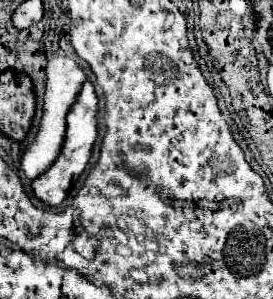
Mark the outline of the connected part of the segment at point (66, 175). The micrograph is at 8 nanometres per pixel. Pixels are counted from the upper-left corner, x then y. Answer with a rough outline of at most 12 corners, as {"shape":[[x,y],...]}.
{"shape":[[81,84],[67,114],[55,164],[31,182],[59,206],[89,162],[97,138],[97,96]]}

